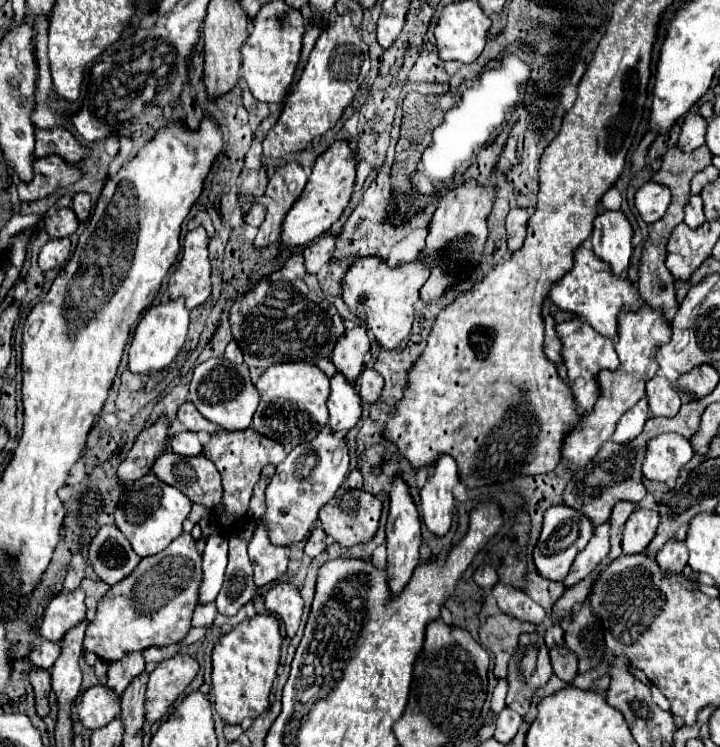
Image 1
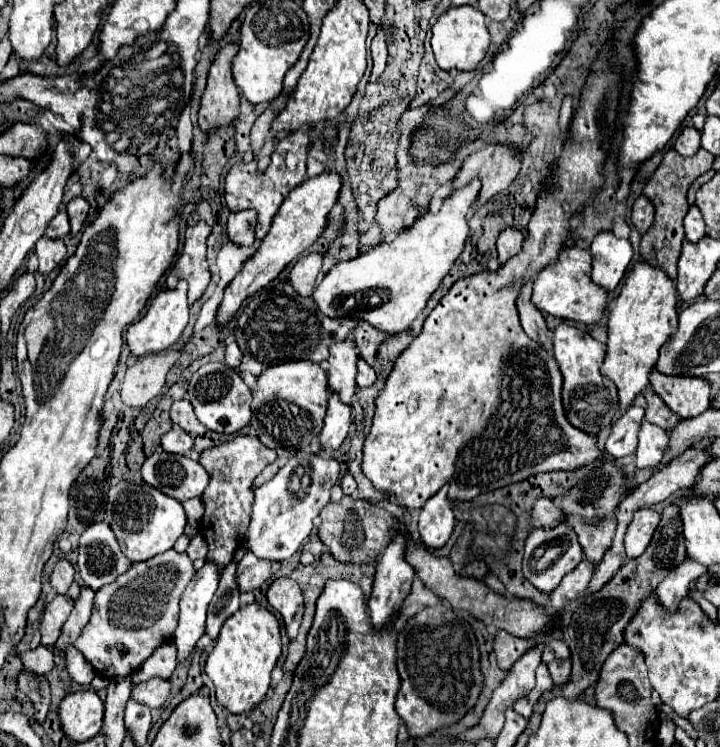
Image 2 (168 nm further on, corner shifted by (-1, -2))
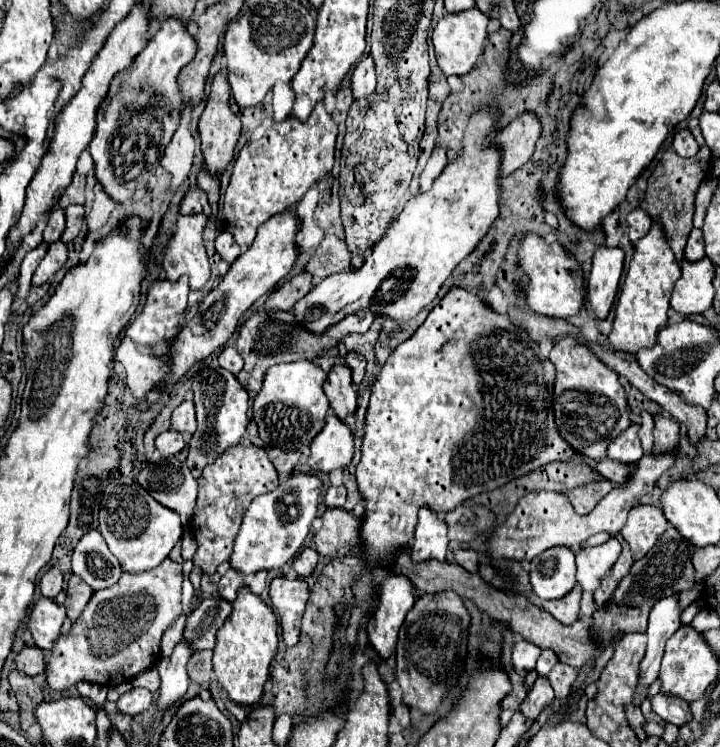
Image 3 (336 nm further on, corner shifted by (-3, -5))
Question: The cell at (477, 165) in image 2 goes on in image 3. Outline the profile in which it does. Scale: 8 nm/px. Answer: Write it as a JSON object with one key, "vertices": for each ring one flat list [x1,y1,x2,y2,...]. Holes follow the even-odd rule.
{"vertices":[[535,112,519,114,495,136,495,144,503,146,503,162,501,162,503,176,509,176,531,158,539,136,541,136,541,122]]}

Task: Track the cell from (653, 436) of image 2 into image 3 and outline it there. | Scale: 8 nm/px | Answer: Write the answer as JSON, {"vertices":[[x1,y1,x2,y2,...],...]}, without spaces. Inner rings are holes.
{"vertices":[[643,410,641,412,641,428,639,428,639,438,641,438,641,444,643,444,643,450,645,454,651,454,653,450,653,416]]}

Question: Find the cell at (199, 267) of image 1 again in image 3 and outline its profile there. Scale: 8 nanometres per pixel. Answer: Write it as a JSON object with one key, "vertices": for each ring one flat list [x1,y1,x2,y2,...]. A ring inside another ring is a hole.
{"vertices":[[205,214,177,216,177,228,169,238,169,244,163,254,163,270,167,280,177,280,187,274,191,290,199,290,209,280,211,268,201,240,203,228,207,224]]}

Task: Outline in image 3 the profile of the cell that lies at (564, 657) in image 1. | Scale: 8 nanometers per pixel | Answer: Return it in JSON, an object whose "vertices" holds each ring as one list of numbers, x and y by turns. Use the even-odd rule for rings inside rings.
{"vertices":[[555,664,553,670,549,672,549,682,555,690,555,698,559,700,565,700,569,694,571,694,571,688,573,688,573,682,577,678,577,670,567,666,567,664]]}

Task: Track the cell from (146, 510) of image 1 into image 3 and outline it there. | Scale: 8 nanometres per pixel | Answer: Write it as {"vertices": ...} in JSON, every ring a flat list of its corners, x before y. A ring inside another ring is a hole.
{"vertices":[[121,476,111,480,103,490,99,530,111,554,119,560,121,570,127,574,139,574,157,568,169,556,171,548,181,538,181,520,173,510,159,506,159,502,151,498,135,478]]}

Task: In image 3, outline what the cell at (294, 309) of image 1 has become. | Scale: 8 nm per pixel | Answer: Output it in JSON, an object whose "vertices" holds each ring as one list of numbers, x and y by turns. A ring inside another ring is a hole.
{"vertices":[[263,308,257,310,255,314,249,316,249,320,245,320,245,324,241,326,241,332,239,332,239,340,237,340,237,352,241,354,241,358,245,360,245,366,243,370,237,374,237,380,245,386,249,378,257,376,255,370,267,370,269,366,273,364,279,364,279,362,293,362,293,360,303,360,311,354,319,354,323,352,325,348,331,348,335,346,345,334,351,334,351,332,367,332,369,326,373,324,375,320,375,314,371,314,371,310,359,310,351,316,347,316,345,320,341,320,337,326,331,326,325,334,311,334,307,330,303,330,297,322,295,322,295,316,291,312,265,312]]}

